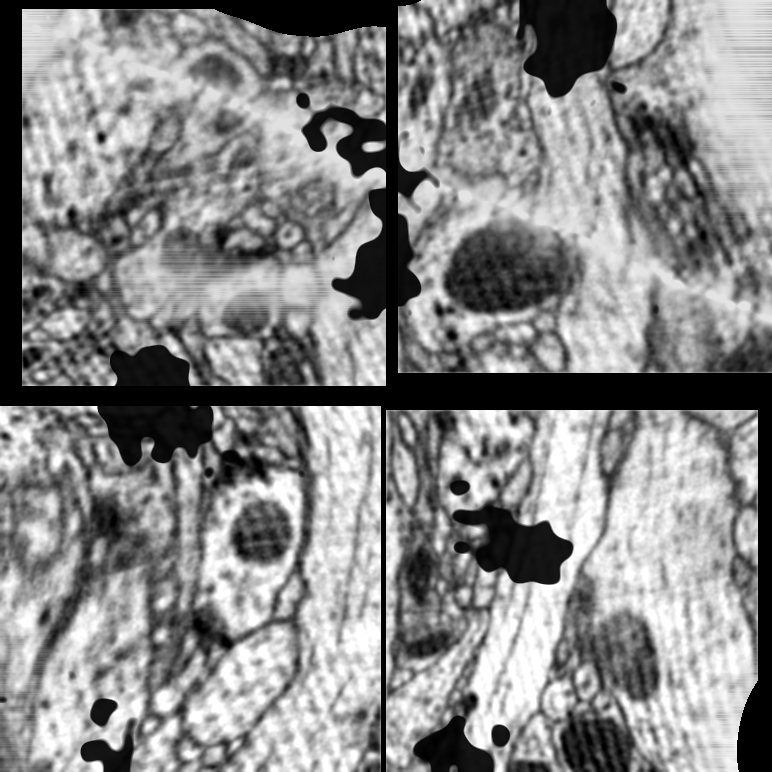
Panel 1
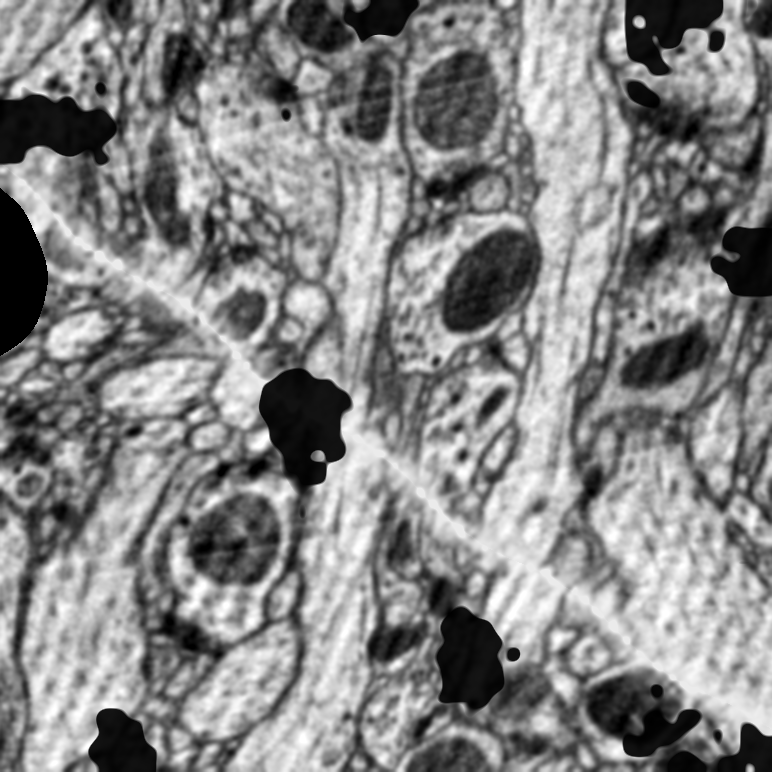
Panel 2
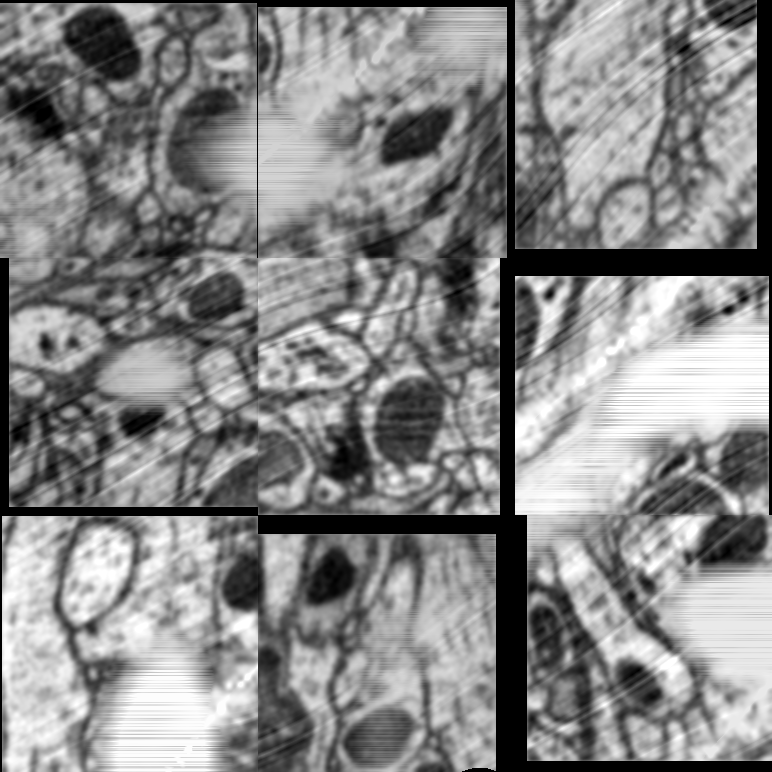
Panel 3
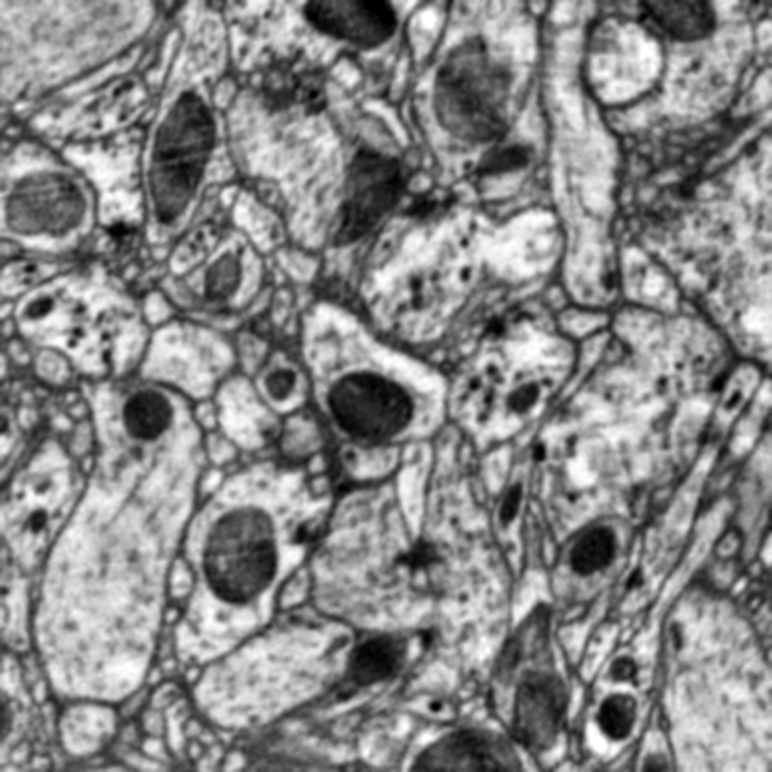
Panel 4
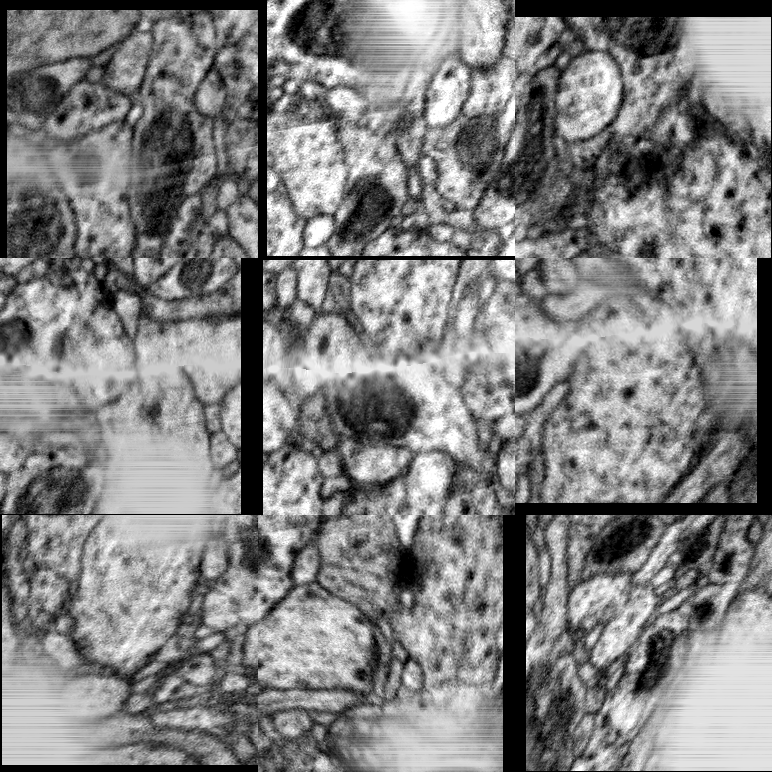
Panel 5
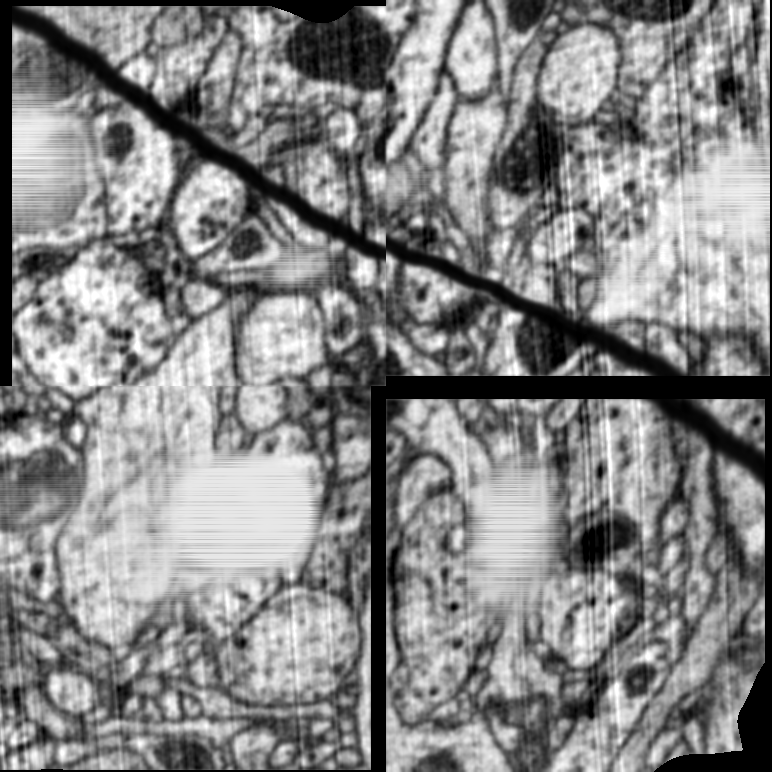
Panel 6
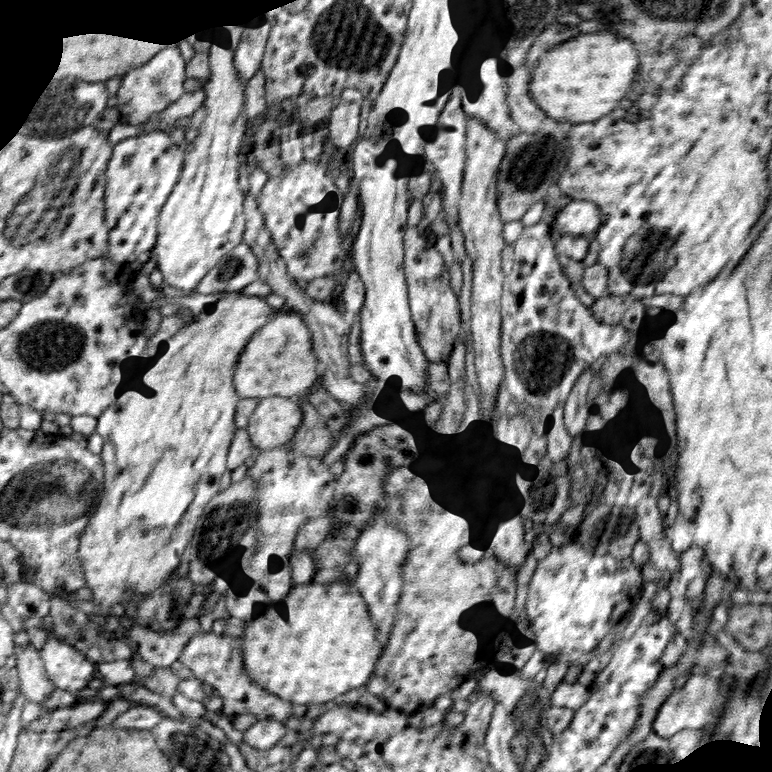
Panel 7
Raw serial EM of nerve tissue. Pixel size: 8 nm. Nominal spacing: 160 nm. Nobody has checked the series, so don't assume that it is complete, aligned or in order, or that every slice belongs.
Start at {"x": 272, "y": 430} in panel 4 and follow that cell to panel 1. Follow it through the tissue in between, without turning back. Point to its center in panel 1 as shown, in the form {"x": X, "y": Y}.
{"x": 235, "y": 360}

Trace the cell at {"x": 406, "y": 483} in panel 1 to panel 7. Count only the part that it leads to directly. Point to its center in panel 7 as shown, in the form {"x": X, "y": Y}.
{"x": 390, "y": 447}

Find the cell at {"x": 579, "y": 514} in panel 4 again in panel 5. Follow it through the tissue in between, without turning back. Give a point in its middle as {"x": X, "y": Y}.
{"x": 627, "y": 442}

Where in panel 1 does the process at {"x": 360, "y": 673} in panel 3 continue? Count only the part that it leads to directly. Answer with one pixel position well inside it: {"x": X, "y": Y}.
{"x": 561, "y": 699}

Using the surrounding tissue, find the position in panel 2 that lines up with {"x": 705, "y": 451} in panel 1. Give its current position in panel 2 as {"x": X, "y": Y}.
{"x": 677, "y": 423}

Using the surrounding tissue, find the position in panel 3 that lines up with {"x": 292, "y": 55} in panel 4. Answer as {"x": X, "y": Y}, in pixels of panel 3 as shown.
{"x": 36, "y": 70}

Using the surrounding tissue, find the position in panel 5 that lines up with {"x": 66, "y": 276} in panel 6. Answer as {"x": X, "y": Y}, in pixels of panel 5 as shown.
{"x": 26, "y": 294}

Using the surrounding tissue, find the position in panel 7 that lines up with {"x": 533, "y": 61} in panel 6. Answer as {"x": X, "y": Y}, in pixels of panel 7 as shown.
{"x": 545, "y": 57}

